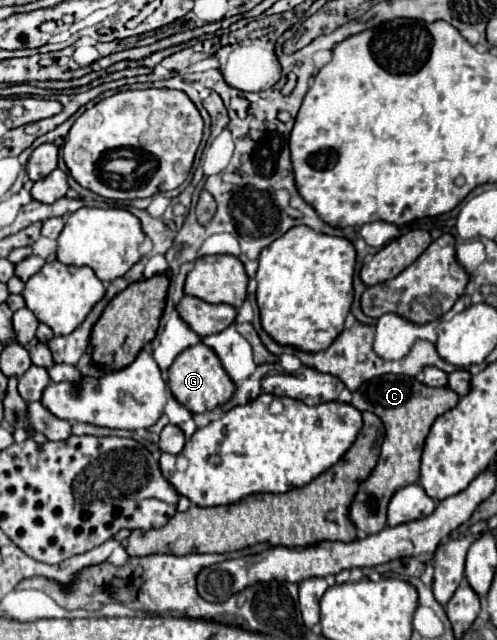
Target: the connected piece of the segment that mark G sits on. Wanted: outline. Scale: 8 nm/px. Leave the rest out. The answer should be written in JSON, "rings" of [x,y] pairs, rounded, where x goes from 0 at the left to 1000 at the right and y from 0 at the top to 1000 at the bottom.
{"rings":[[[398,536],[398,539],[386,539],[378,545],[370,545],[354,561],[350,567],[342,570],[342,580],[338,580],[338,602],[350,614],[350,620],[374,636],[382,639],[386,645],[410,645],[410,642],[423,642],[439,633],[451,633],[475,602],[467,598],[467,592],[459,589],[459,583],[451,580],[439,555],[410,536]]]}

